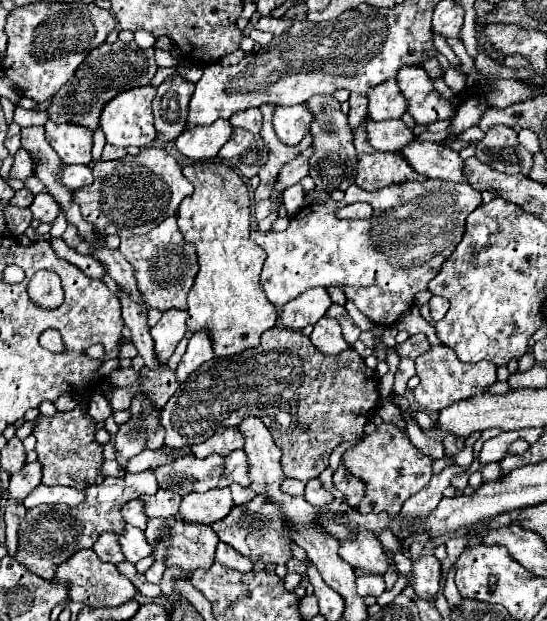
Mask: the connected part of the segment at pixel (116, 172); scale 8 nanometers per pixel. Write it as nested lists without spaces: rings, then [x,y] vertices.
[[[96,129],[93,135],[92,160],[98,161],[92,166],[92,174],[94,174],[94,182],[90,186],[82,186],[78,190],[72,192],[72,202],[80,206],[80,212],[84,216],[84,220],[88,220],[90,224],[94,224],[94,228],[98,230],[100,236],[108,236],[108,234],[116,234],[120,238],[130,238],[130,236],[138,236],[138,234],[146,234],[150,232],[154,226],[158,226],[162,220],[166,220],[168,216],[174,216],[180,202],[194,190],[194,186],[186,180],[186,176],[182,174],[180,164],[174,160],[174,156],[170,156],[164,148],[140,148],[140,152],[136,156],[126,154],[120,160],[110,160],[104,162],[101,160],[106,138],[103,131]]]

